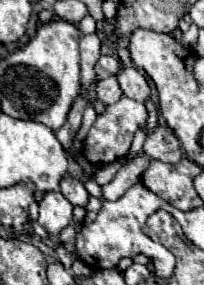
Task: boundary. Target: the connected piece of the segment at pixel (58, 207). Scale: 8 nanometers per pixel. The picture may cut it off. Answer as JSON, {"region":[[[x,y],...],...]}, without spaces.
{"region":[[[59,190],[45,192],[39,200],[39,218],[37,222],[55,238],[71,222],[73,206],[65,200]]]}

